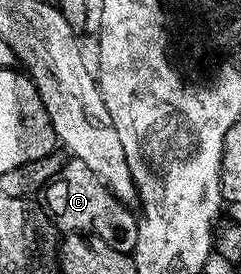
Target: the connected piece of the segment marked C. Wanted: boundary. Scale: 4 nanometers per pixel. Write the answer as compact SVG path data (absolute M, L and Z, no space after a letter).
M70 157L57 177L45 187L44 198L44 205L58 231L88 234L111 244L111 248L119 252L132 255L139 236L138 215L134 211L132 214L129 211L132 209L126 203L117 201L117 197L101 183L99 176L95 176L95 172L83 164L83 160Z

